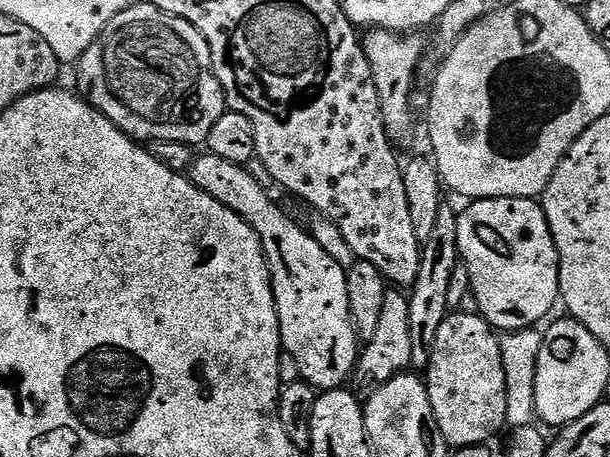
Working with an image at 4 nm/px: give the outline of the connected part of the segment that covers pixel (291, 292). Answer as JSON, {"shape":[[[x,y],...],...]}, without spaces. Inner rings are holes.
{"shape":[[[204,153],[204,156],[193,158],[192,166],[190,168],[190,178],[192,184],[198,188],[202,193],[206,193],[210,197],[214,197],[214,201],[222,201],[222,205],[226,205],[226,209],[234,209],[234,213],[238,213],[238,217],[242,217],[250,225],[250,229],[254,229],[254,233],[258,235],[258,241],[262,243],[264,256],[268,262],[270,269],[270,277],[272,278],[272,292],[274,293],[274,301],[276,302],[276,312],[278,313],[278,321],[280,322],[280,345],[283,354],[294,357],[294,362],[298,365],[300,370],[300,377],[303,382],[307,383],[309,387],[316,388],[317,392],[323,393],[325,391],[334,391],[343,388],[345,384],[352,378],[352,373],[356,369],[356,360],[360,358],[362,344],[357,336],[356,327],[352,323],[352,314],[350,313],[350,297],[346,297],[346,277],[347,270],[338,265],[338,261],[334,261],[334,257],[330,257],[330,253],[326,253],[326,249],[322,249],[322,245],[318,245],[318,241],[307,230],[304,231],[271,199],[270,196],[264,192],[264,187],[255,179],[254,176],[248,172],[239,163],[231,163],[230,161],[222,161],[222,157],[211,153]]]}

